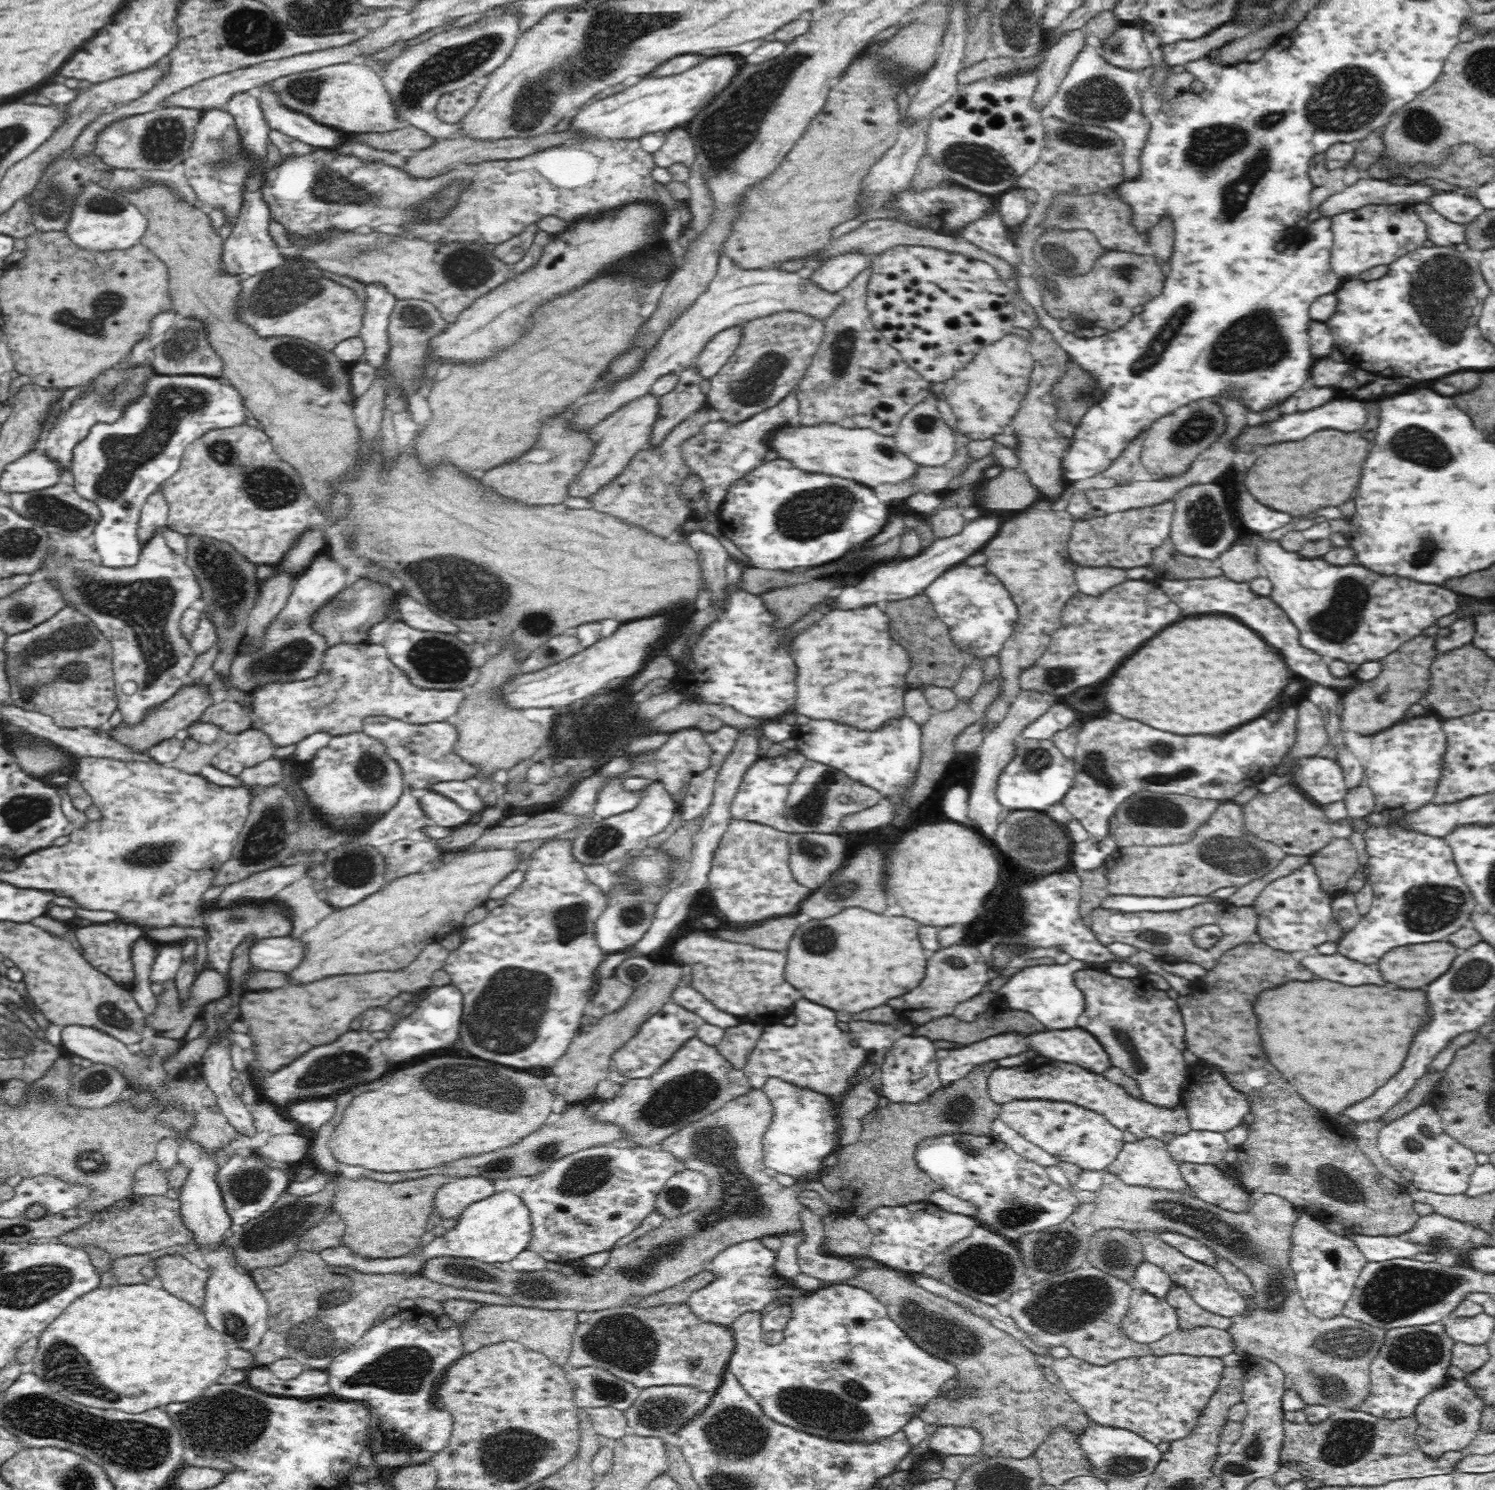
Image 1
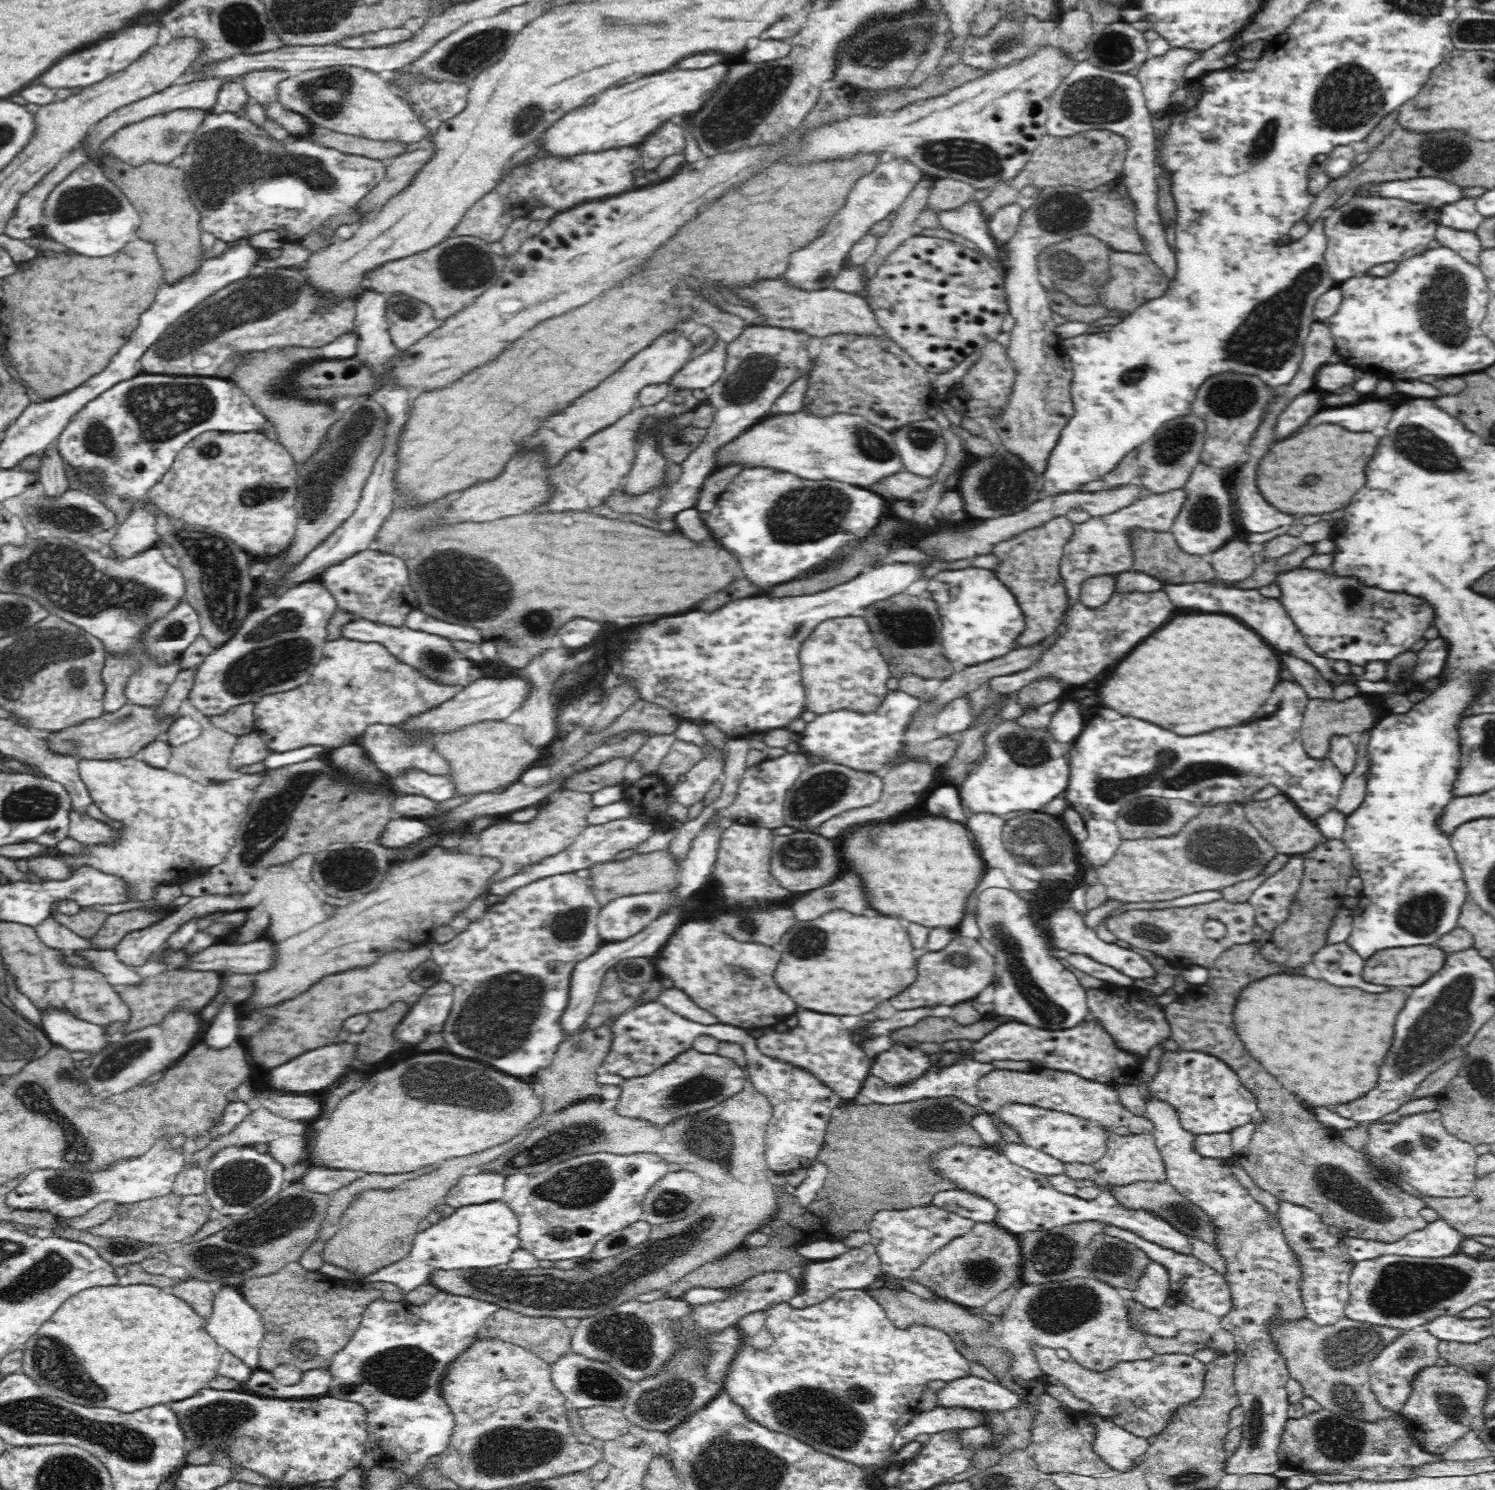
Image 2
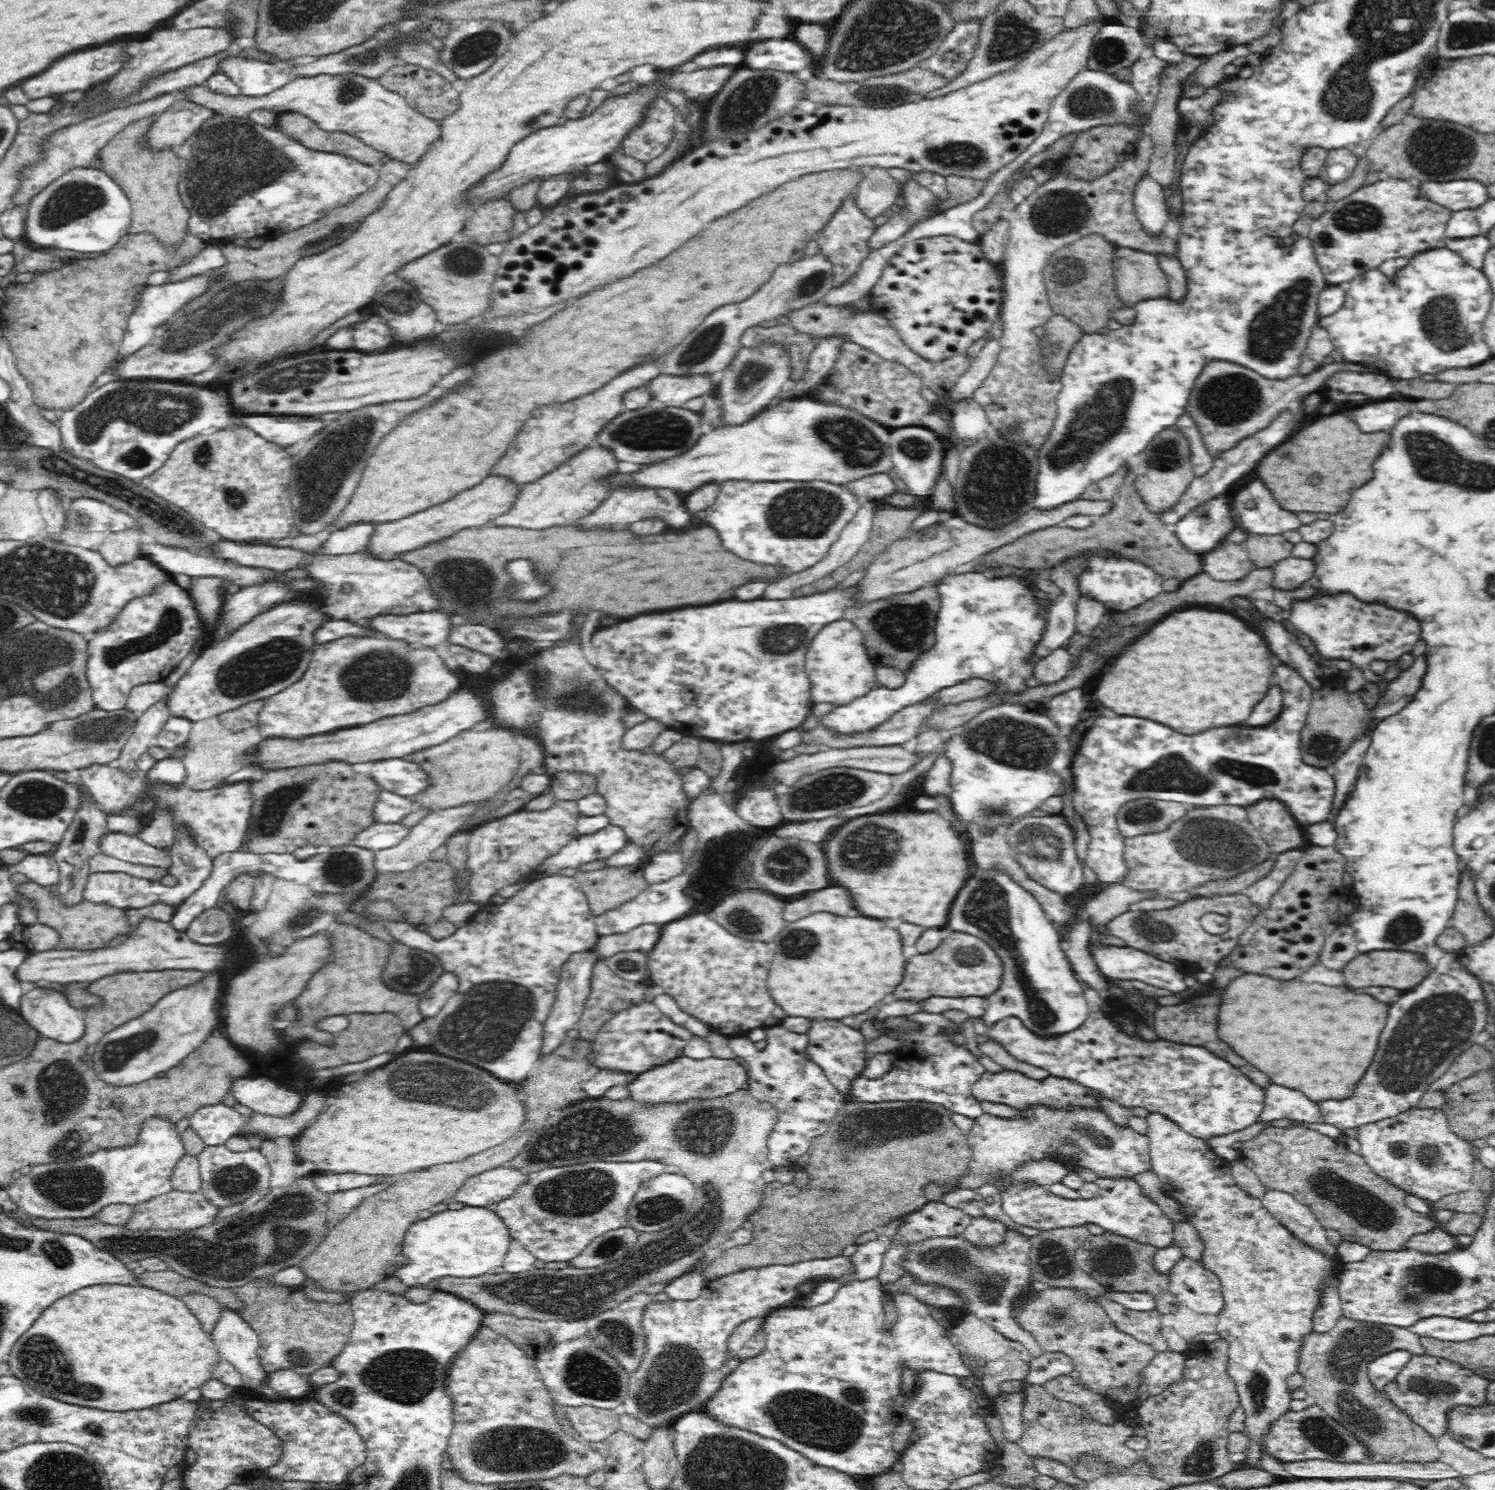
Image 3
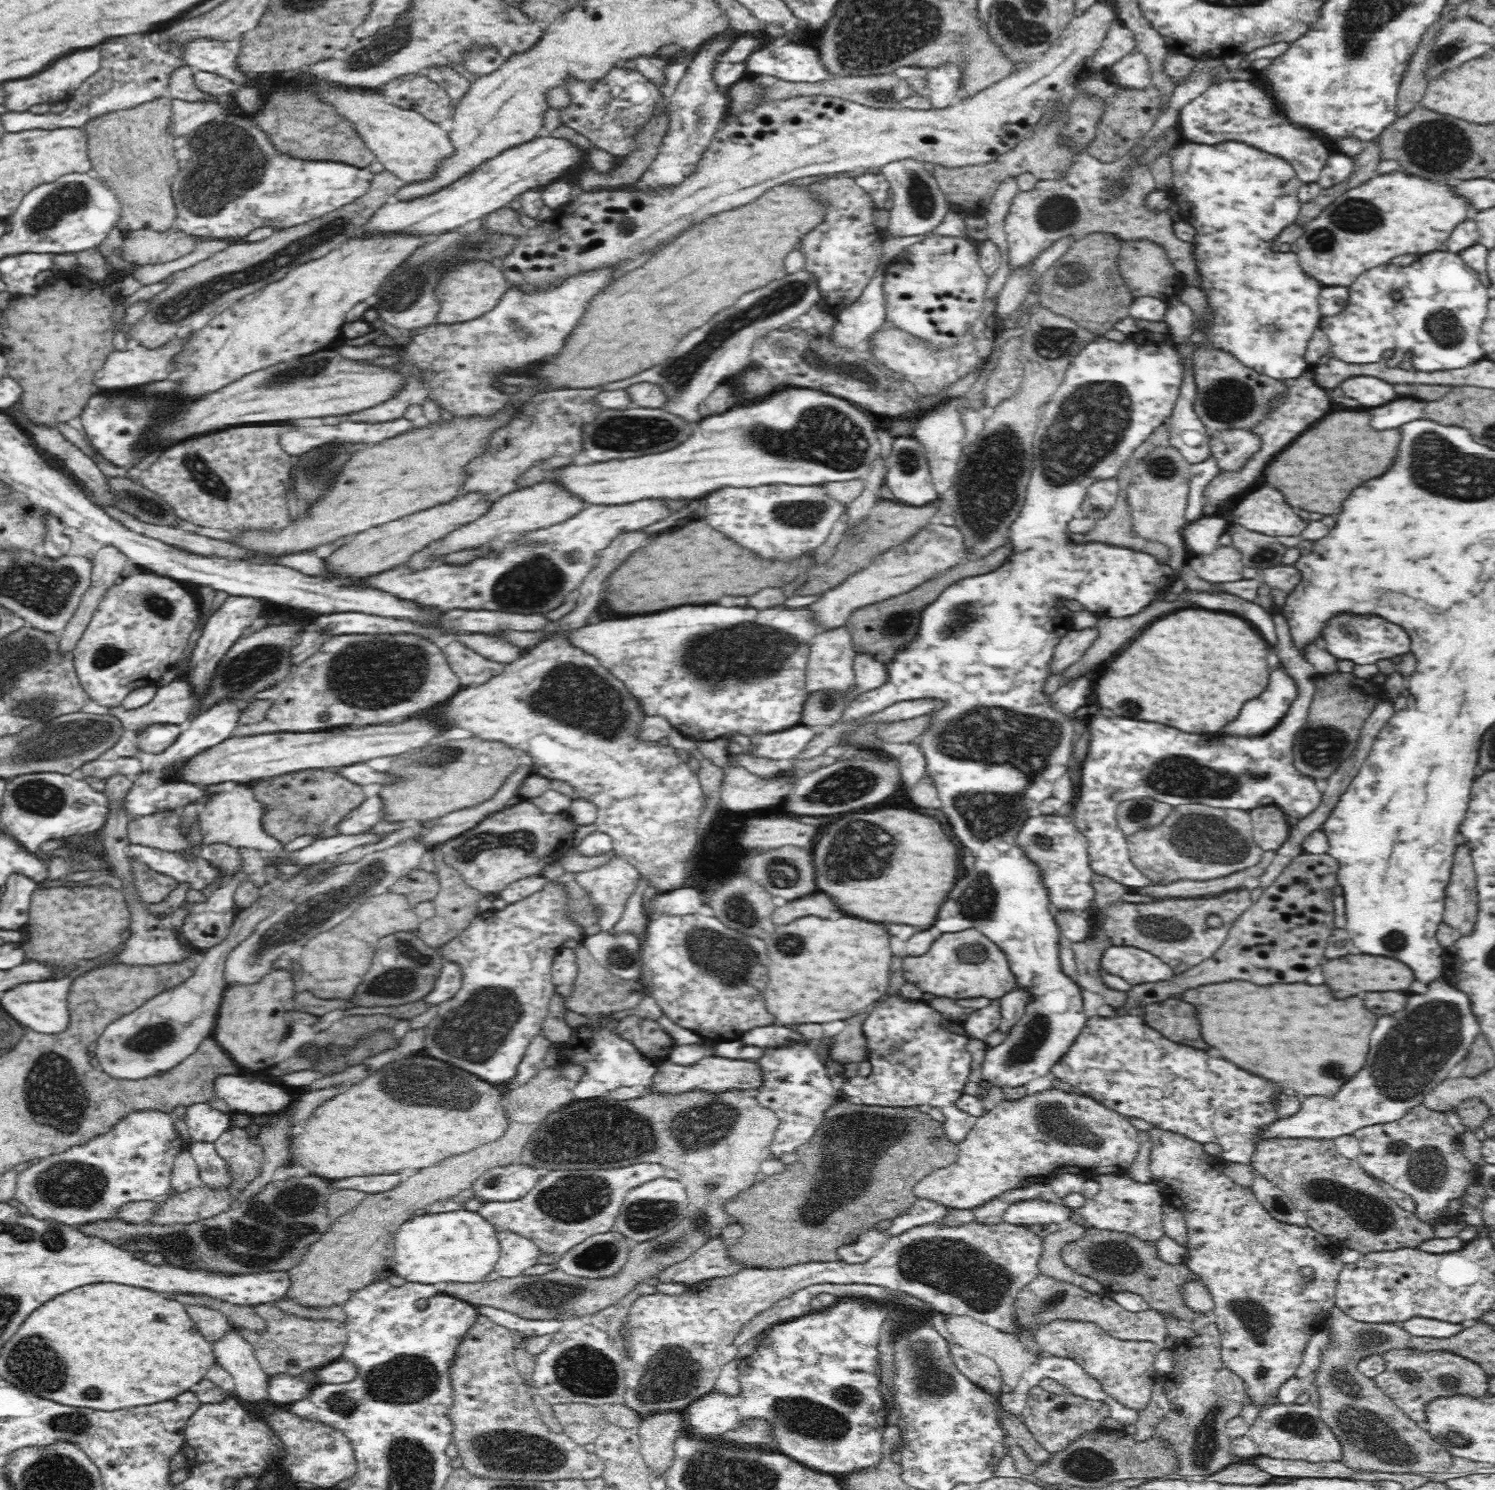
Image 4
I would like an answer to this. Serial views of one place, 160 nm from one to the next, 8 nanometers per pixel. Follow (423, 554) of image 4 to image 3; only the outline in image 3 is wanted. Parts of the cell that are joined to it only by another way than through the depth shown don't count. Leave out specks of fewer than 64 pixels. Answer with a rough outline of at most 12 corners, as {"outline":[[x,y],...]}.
{"outline":[[593,445],[518,489],[484,526],[544,530],[588,516],[618,471]]}

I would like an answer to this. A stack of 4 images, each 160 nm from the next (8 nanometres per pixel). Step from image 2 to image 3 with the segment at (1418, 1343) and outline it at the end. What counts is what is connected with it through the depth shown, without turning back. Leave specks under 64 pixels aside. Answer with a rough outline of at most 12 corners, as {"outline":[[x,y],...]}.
{"outline":[[1396,1350],[1366,1365],[1378,1391],[1395,1378],[1410,1355]]}

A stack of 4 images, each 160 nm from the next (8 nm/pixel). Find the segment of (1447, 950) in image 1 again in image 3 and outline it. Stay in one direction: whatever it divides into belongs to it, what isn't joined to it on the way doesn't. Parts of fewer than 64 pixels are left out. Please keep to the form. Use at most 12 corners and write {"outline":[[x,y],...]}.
{"outline":[[1410,952],[1358,953],[1342,967],[1346,988],[1410,990],[1428,964]]}

